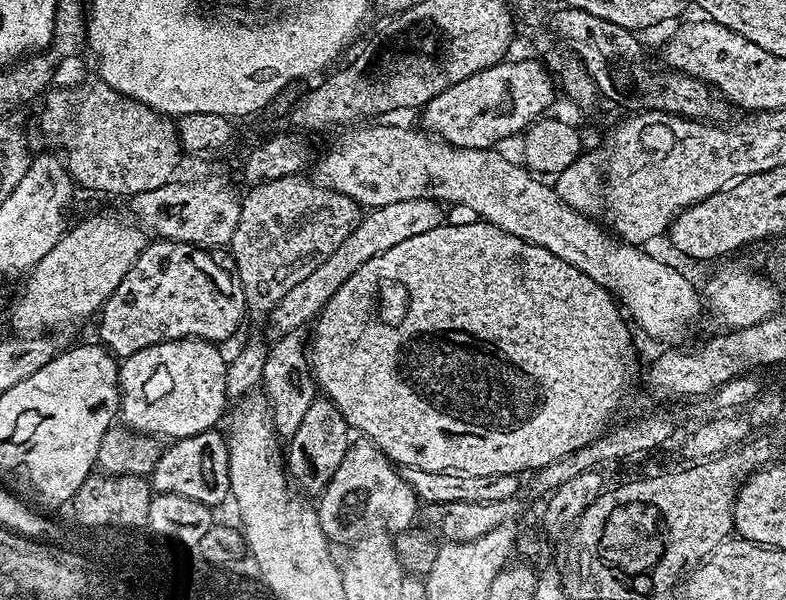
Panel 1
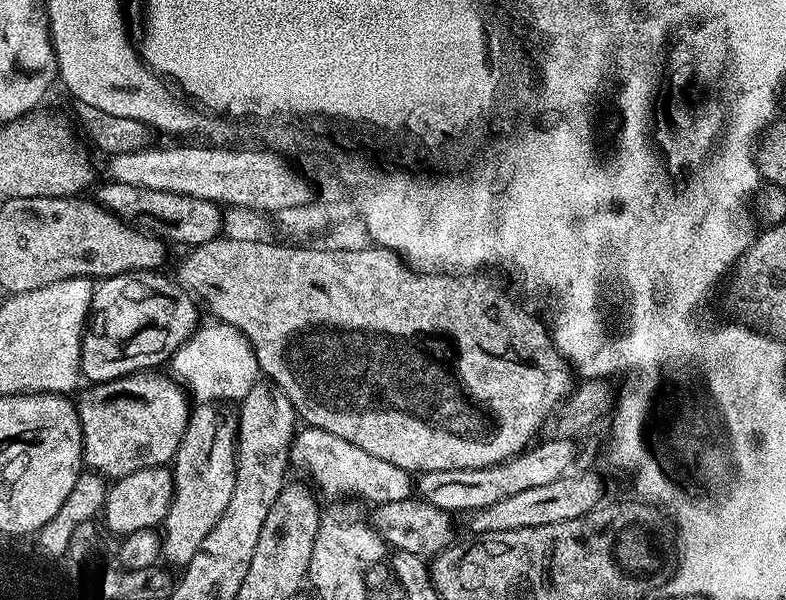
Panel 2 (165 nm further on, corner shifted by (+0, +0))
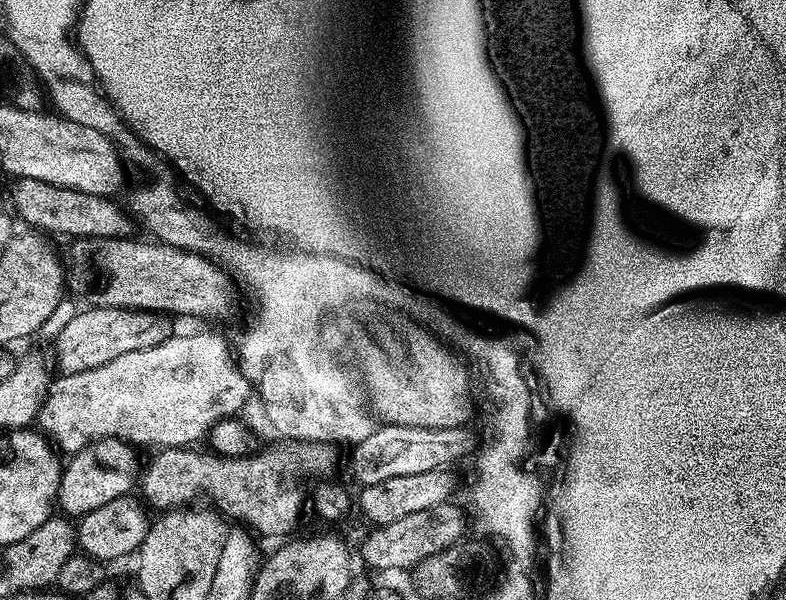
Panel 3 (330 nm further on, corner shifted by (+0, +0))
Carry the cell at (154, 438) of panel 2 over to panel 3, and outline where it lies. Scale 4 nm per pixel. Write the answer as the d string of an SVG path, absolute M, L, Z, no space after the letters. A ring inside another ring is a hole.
M102 437L88 440L83 448L71 453L60 474L60 485L56 495L59 511L65 517L79 518L90 514L90 510L98 510L98 506L106 506L106 502L114 502L114 498L129 495L137 487L138 477L142 472L142 460L140 464L140 456L136 452L139 451L125 440L118 437Z

